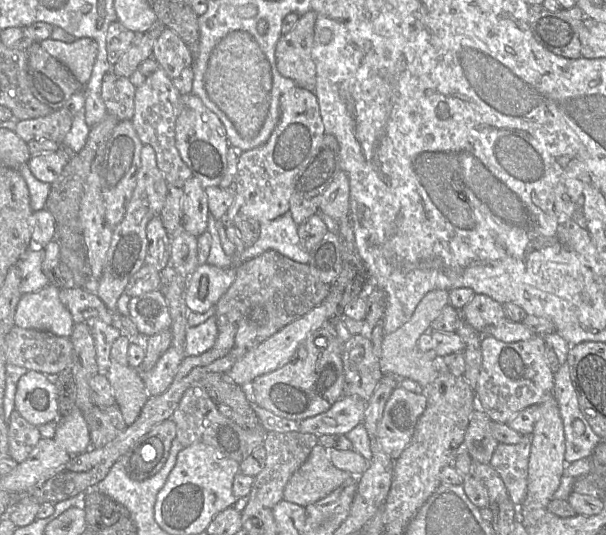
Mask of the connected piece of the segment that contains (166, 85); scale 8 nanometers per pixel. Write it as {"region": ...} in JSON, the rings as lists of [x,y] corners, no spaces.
{"region":[[[158,69],[145,82],[136,87],[134,96],[134,115],[131,119],[133,127],[143,144],[150,145],[156,154],[156,162],[167,183],[183,188],[192,172],[182,160],[176,146],[175,126],[182,109],[182,95],[174,87],[172,79],[165,71]]]}

